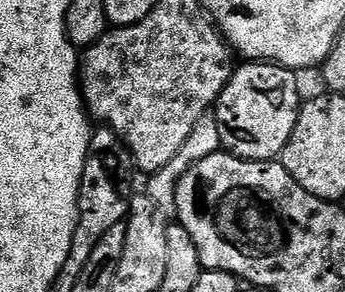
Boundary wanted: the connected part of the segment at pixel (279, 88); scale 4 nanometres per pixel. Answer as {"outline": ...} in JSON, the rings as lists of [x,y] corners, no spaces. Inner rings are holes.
{"outline":[[[246,62],[235,67],[228,86],[218,95],[213,116],[220,126],[222,147],[242,160],[277,161],[282,155],[292,130],[296,130],[298,109],[304,96],[298,93],[298,80],[293,71],[280,64]]]}

